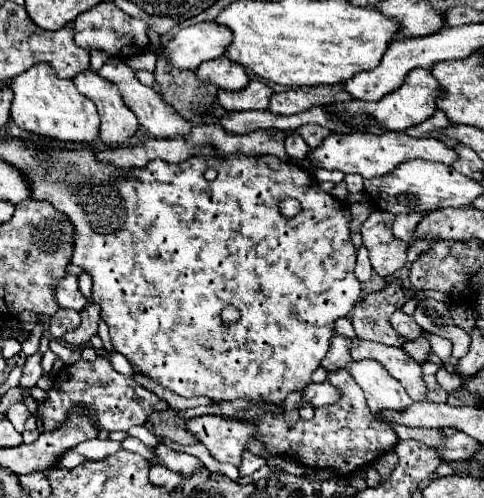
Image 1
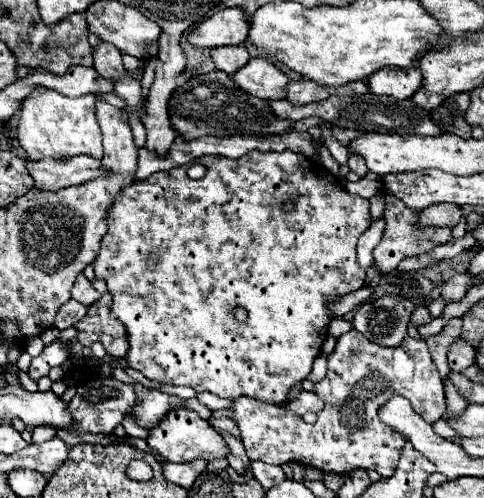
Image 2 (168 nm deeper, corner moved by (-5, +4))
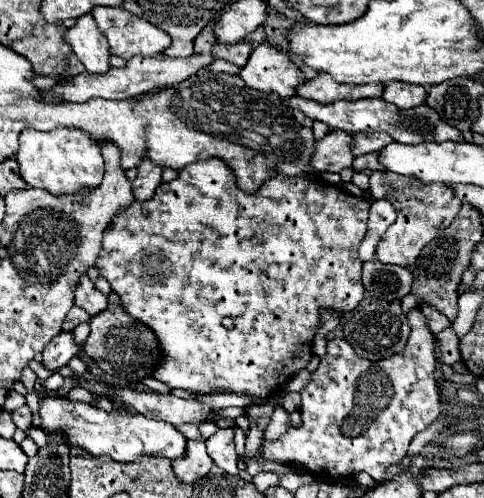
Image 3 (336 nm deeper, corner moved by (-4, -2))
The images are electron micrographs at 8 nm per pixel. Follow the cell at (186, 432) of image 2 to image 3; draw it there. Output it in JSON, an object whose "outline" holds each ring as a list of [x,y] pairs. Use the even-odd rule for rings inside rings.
{"outline":[[[45,397],[39,401],[39,415],[41,415],[41,429],[43,431],[61,431],[69,445],[77,445],[87,449],[93,455],[111,455],[115,461],[135,461],[137,457],[165,457],[165,459],[179,459],[185,455],[187,439],[175,431],[171,423],[159,419],[147,419],[145,415],[135,413],[121,413],[113,409],[111,413],[91,407],[87,403],[73,403],[69,399]]]}

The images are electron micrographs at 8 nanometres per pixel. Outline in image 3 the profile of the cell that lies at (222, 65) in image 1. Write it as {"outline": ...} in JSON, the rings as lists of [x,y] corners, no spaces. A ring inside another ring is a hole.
{"outline":[[[247,41],[233,43],[233,45],[225,45],[225,43],[213,45],[213,57],[215,59],[225,59],[225,61],[231,61],[239,67],[243,67],[247,63],[249,55],[251,55],[251,45]]]}

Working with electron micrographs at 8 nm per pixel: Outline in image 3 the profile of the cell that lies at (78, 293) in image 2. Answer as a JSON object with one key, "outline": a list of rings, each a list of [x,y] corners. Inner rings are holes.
{"outline":[[[83,275],[75,289],[75,305],[85,309],[89,315],[97,315],[103,309],[107,309],[107,295],[103,295],[99,289],[95,289],[89,275]]]}

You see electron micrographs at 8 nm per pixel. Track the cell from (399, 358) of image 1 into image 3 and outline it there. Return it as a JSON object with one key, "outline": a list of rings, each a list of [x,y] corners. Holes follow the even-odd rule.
{"outline":[[[419,307],[407,313],[411,335],[405,351],[389,359],[371,363],[355,355],[353,347],[345,339],[333,339],[327,343],[327,353],[321,359],[319,369],[311,375],[309,383],[301,389],[301,425],[291,427],[277,441],[263,443],[263,457],[277,463],[297,463],[311,475],[327,481],[347,479],[353,473],[365,471],[375,481],[383,481],[389,465],[401,461],[407,453],[411,439],[427,429],[441,411],[439,391],[435,381],[435,337],[427,327]]]}

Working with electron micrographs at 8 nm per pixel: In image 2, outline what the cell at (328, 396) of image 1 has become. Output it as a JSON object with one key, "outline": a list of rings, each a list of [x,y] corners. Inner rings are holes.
{"outline":[[[302,391],[294,401],[288,403],[288,407],[290,407],[290,411],[294,411],[298,415],[304,415],[308,411],[318,413],[320,407],[324,409],[324,401],[320,401],[320,397],[316,397],[316,393],[312,393],[312,391]]]}

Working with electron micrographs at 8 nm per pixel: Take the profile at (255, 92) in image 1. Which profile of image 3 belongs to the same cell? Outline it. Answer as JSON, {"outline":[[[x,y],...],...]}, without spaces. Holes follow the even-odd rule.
{"outline":[[[259,43],[239,75],[249,87],[277,93],[281,99],[293,97],[295,89],[305,83],[305,75],[291,57],[271,43]]]}

